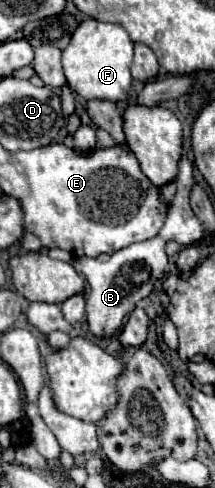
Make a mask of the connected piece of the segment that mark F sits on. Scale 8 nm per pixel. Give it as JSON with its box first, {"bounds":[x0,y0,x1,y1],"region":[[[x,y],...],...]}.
{"bounds":[62,20,134,102],"region":[[[98,20],[82,22],[68,48],[62,52],[62,66],[72,92],[82,96],[84,100],[110,100],[122,102],[128,98],[132,88],[130,64],[134,56],[134,42],[128,32],[118,24],[106,24]]]}

